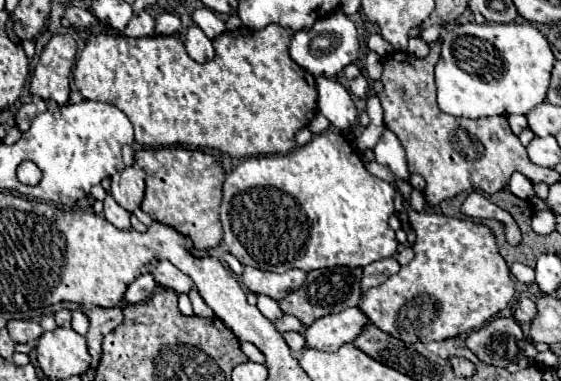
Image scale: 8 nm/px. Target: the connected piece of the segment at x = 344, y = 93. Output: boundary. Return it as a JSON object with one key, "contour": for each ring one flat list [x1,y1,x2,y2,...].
{"contour":[[319,77,317,79,317,107,319,113,323,113,331,125,339,127,341,131,347,131,357,121,357,109,349,95,349,91,335,79]]}

